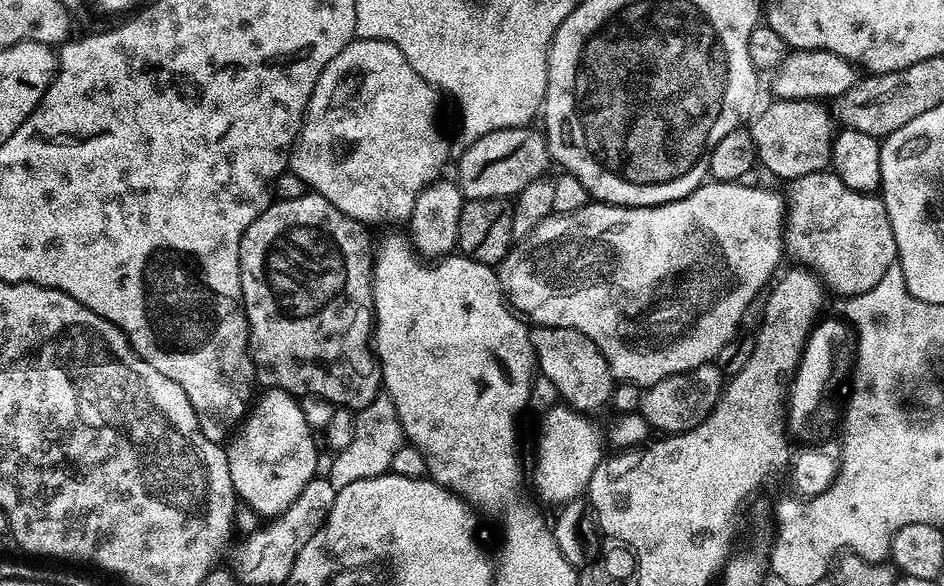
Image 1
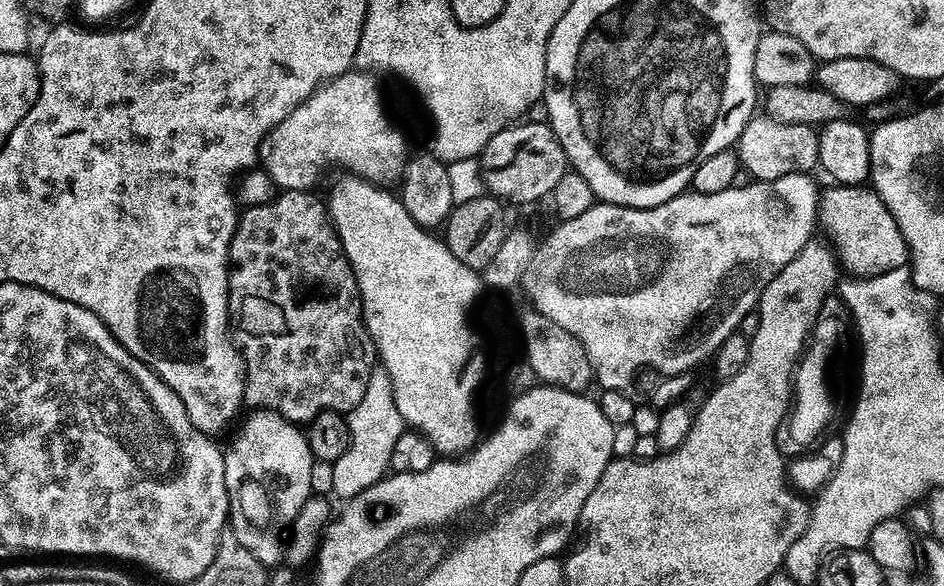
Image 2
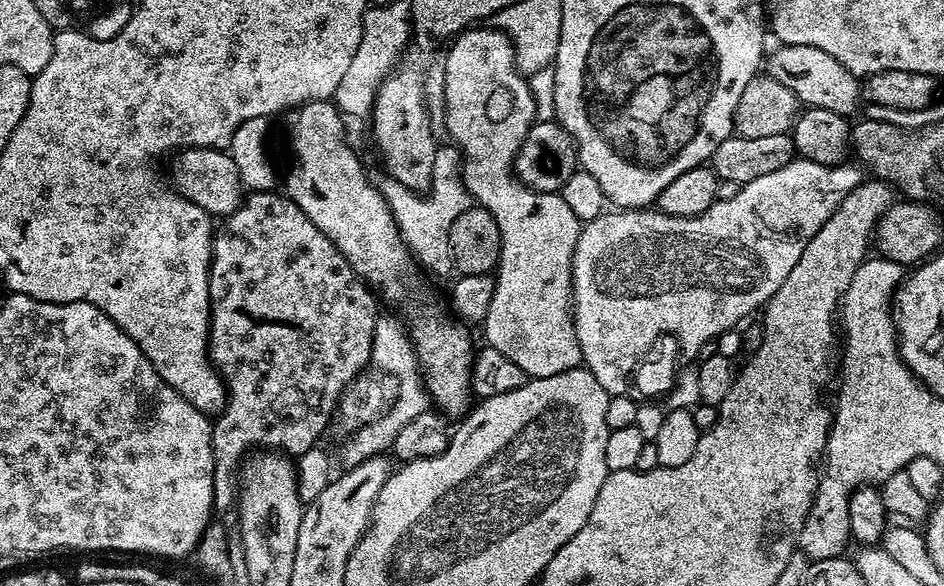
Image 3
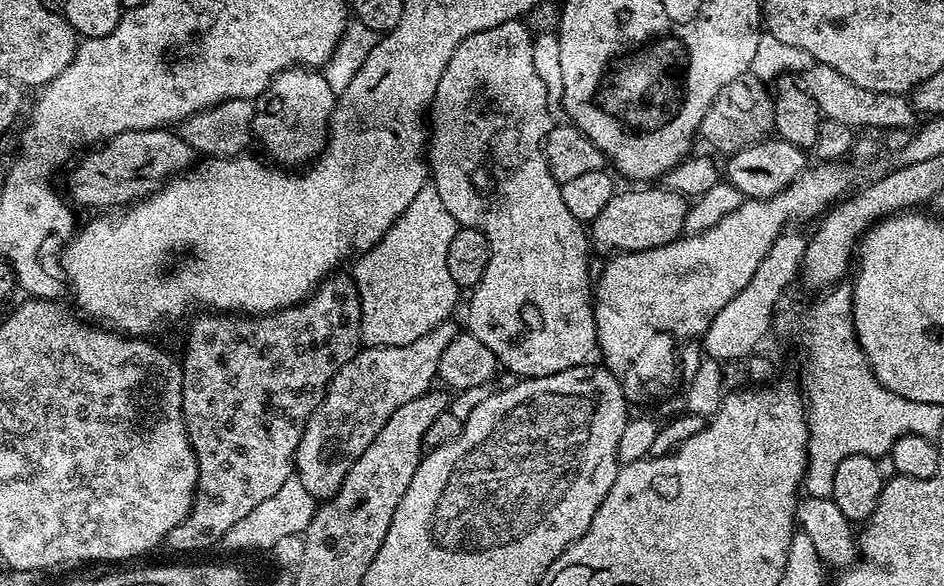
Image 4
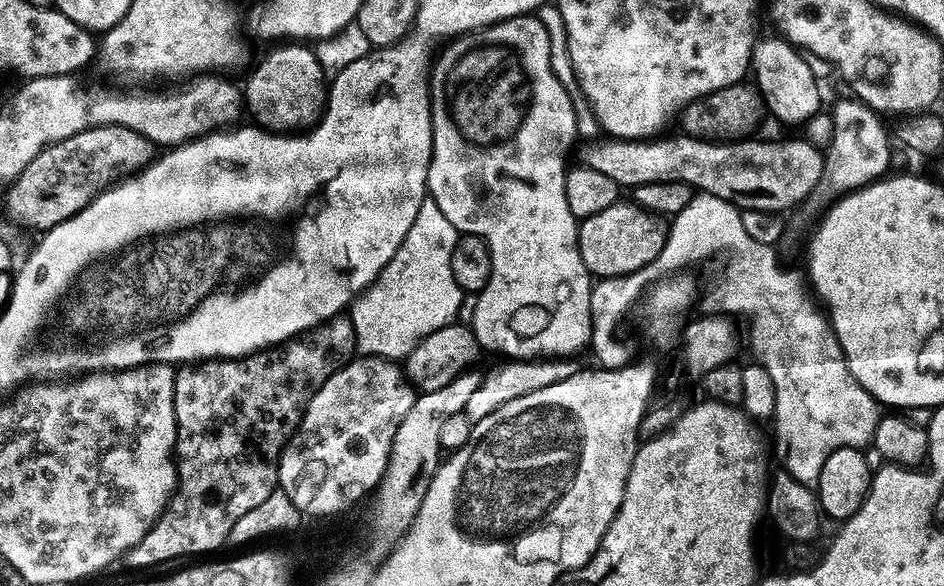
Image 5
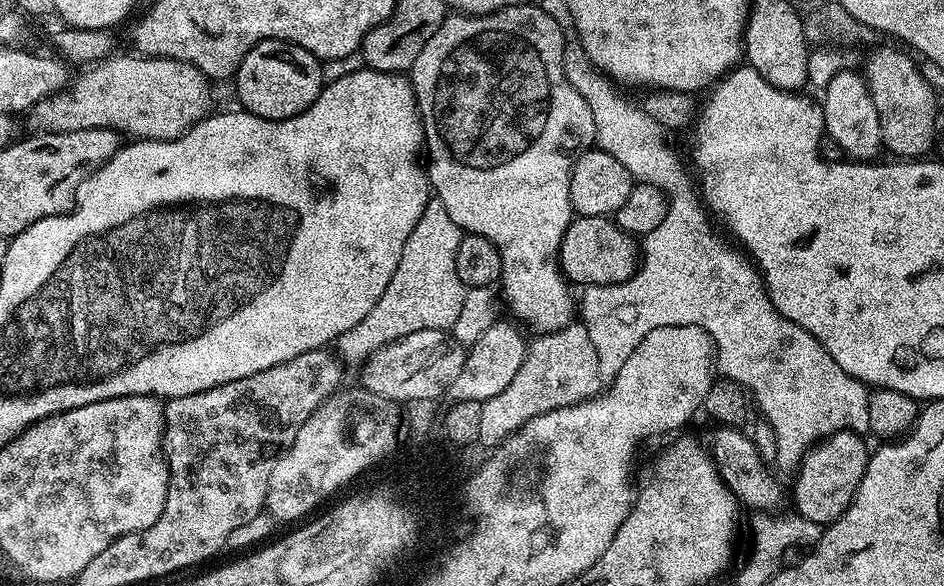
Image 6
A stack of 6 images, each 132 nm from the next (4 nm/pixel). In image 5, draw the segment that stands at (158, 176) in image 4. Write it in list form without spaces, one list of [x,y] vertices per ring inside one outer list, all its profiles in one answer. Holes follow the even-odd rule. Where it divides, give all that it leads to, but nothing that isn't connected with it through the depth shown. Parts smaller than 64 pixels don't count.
[[[100,124],[97,128],[82,130],[62,142],[43,148],[34,162],[22,170],[20,177],[7,185],[8,212],[14,223],[25,224],[28,228],[47,230],[58,226],[71,216],[77,216],[94,197],[117,183],[125,174],[137,173],[145,164],[151,164],[157,152],[157,145],[152,141],[121,124]]]

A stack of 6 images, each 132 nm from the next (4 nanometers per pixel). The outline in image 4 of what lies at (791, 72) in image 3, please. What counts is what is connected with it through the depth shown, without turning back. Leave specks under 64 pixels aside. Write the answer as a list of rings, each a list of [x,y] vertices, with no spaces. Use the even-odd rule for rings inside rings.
[[[815,63],[812,69],[804,70],[802,86],[806,90],[806,94],[810,94],[810,98],[814,98],[814,102],[820,107],[821,117],[842,122],[853,130],[859,130],[859,128],[908,128],[912,124],[914,109],[907,95],[894,92],[875,92],[866,90],[862,86],[854,86],[854,82],[850,82],[850,78],[838,74],[838,70],[825,64]]]

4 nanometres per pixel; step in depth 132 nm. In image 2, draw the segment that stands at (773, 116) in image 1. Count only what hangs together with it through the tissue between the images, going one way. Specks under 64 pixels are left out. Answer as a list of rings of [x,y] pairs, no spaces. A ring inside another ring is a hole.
[[[763,114],[753,115],[748,124],[742,130],[738,141],[738,157],[740,159],[741,169],[745,173],[749,172],[753,181],[761,180],[777,180],[791,172],[811,173],[820,163],[820,155],[818,154],[818,132],[813,125],[810,124],[779,124],[769,119]]]

